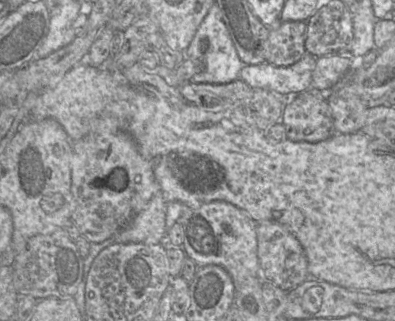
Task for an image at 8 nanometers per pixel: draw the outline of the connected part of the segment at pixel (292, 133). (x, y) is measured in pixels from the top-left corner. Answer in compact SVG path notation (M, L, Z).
M314 87L288 100L281 122L285 127L286 139L293 142L317 143L336 134L327 95Z

